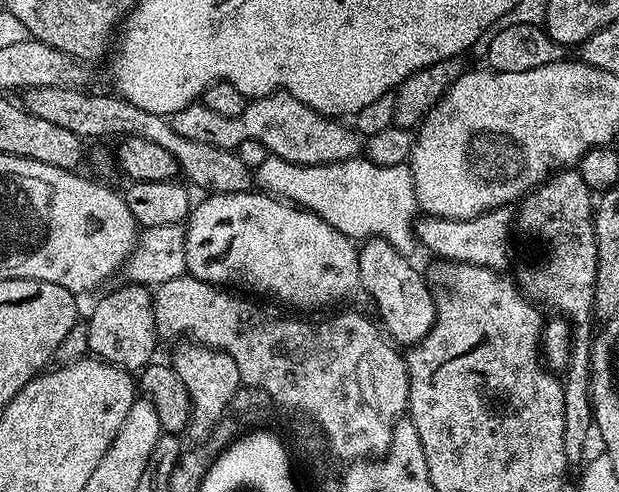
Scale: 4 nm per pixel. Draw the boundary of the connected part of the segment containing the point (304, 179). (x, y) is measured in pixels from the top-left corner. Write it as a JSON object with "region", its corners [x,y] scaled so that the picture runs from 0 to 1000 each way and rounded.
{"region":[[[435,317],[423,335],[412,341],[410,368],[425,390],[520,439],[536,463],[546,465],[548,472],[572,490],[603,484],[606,463],[616,455],[614,409],[619,404],[619,396],[607,392],[607,380],[611,380],[607,368],[598,368],[598,327],[591,319],[543,331],[511,331],[507,337],[481,337],[459,321]]]}

